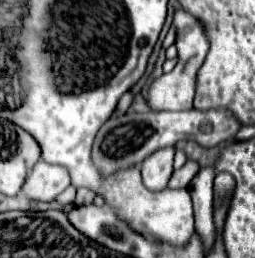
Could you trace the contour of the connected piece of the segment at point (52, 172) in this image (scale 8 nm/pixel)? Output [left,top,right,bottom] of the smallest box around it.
[22,162,70,202]

